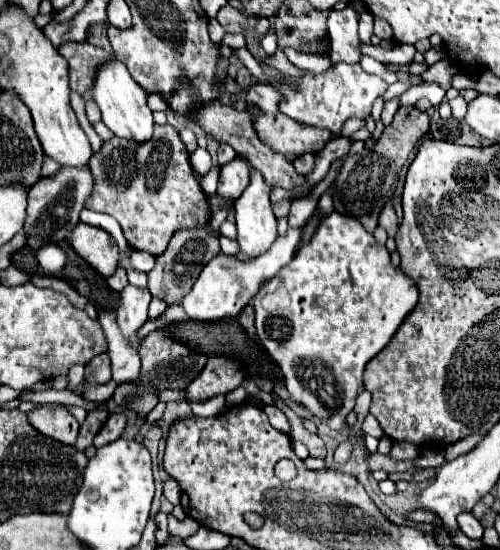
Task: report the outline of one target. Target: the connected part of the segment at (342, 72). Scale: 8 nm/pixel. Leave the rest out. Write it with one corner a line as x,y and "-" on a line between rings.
339,63
337,67
327,69
321,75
305,73
303,79
291,79
291,81
299,83
301,87
297,91
293,91
285,85
277,87
285,95
285,101
281,101
281,105
279,105
281,113
285,113
287,117
291,117
299,123
329,129
329,131
333,131
335,137
339,135
343,123
349,117
367,121
371,117
371,107
373,107
375,99
379,99
387,89
387,83
379,75
365,73
361,69
361,65
349,65
349,63

